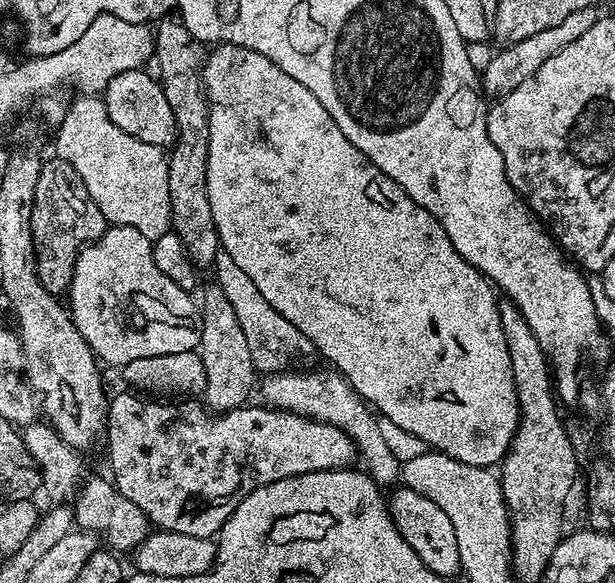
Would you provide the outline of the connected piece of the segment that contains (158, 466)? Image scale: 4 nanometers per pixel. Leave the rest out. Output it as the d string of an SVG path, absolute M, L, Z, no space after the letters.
M123 391L116 397L113 395L108 405L106 441L108 464L112 467L110 479L117 492L130 498L130 502L134 502L134 506L138 506L157 529L166 532L194 534L194 538L215 537L254 490L282 478L347 468L357 459L356 447L346 433L337 426L298 413L271 406L245 406L210 418L205 405L200 402L196 402L193 408L179 408L176 402L157 402Z

